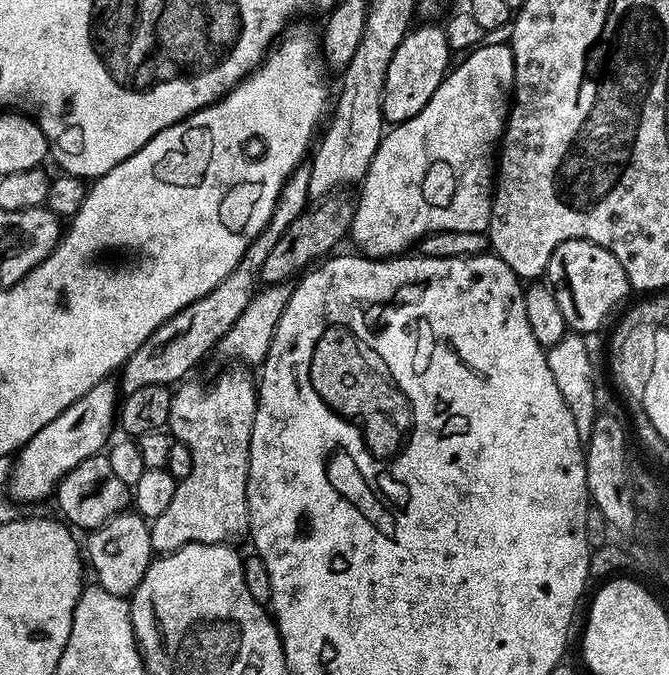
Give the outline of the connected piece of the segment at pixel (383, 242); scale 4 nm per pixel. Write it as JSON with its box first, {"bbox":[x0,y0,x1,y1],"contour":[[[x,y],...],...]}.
{"bbox":[350,43,516,258],"contour":[[[481,43],[471,49],[468,56],[460,65],[453,67],[445,76],[444,81],[434,90],[434,98],[422,106],[414,118],[406,122],[389,127],[384,133],[382,142],[378,146],[378,154],[374,154],[374,162],[370,162],[370,170],[364,175],[362,183],[359,185],[360,201],[357,199],[354,204],[352,214],[352,227],[350,229],[350,240],[357,244],[359,251],[365,256],[373,258],[391,258],[407,253],[423,236],[428,236],[432,232],[442,230],[474,230],[475,232],[487,233],[490,222],[490,210],[492,209],[492,194],[494,191],[494,177],[498,171],[498,145],[504,135],[504,125],[508,119],[510,111],[510,101],[516,87],[516,75],[514,74],[514,58],[512,49],[507,43],[488,44]]]}

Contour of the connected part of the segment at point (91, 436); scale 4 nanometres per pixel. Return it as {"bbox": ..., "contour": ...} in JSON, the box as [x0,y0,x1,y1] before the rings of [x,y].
{"bbox":[8,378,118,505],"contour":[[[109,378],[98,382],[78,402],[74,402],[54,422],[46,422],[30,442],[26,442],[15,453],[12,460],[12,472],[8,475],[8,494],[17,505],[36,504],[55,493],[60,480],[79,463],[85,462],[92,455],[103,453],[113,439],[112,428],[118,424],[118,384]]]}

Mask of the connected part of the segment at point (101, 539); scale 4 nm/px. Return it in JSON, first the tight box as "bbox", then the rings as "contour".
{"bbox":[86,510,154,597],"contour":[[[125,510],[111,516],[104,525],[93,531],[87,537],[89,540],[88,548],[86,544],[86,560],[90,568],[92,563],[92,568],[96,571],[95,583],[110,590],[110,594],[131,597],[132,591],[136,589],[138,582],[142,582],[154,559],[150,542],[151,533],[149,521],[139,516],[135,510]]]}

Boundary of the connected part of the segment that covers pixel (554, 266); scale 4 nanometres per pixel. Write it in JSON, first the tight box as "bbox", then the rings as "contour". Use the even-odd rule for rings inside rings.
{"bbox":[546,240,630,334],"contour":[[[567,240],[559,244],[548,259],[546,283],[554,298],[558,298],[558,307],[562,309],[562,318],[566,318],[569,329],[581,334],[598,331],[612,307],[630,295],[622,262],[618,262],[610,250],[589,240]]]}

